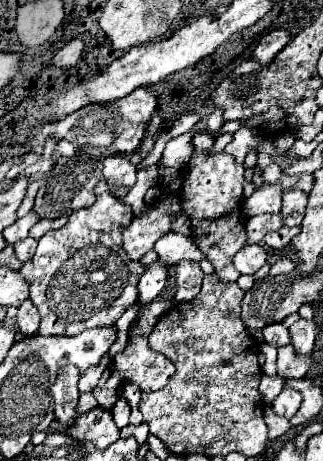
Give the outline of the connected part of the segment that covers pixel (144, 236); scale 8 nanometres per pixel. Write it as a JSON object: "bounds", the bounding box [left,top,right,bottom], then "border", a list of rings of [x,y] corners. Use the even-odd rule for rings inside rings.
{"bounds":[123,150,247,284],"border":[[[195,150],[189,162],[177,180],[161,187],[155,204],[147,206],[147,212],[123,230],[123,248],[129,258],[141,258],[153,244],[169,230],[185,236],[203,236],[197,244],[207,260],[215,266],[215,274],[221,284],[235,282],[241,274],[233,268],[233,256],[239,252],[247,240],[245,234],[245,216],[241,212],[243,198],[243,166],[235,162],[229,154],[209,156],[203,150]]]}

